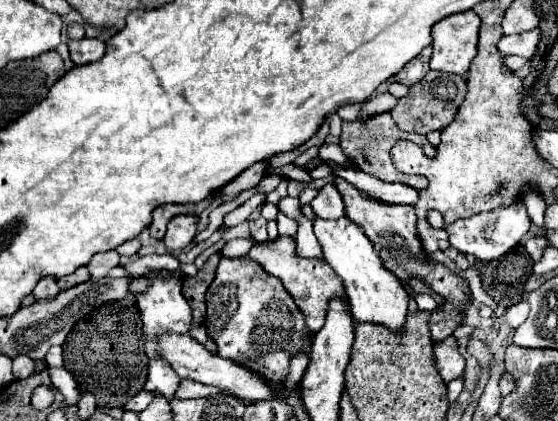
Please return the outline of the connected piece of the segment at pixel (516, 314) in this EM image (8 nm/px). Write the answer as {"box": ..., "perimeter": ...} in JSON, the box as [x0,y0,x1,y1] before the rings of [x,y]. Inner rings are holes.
{"box":[504,299,530,329],"perimeter":[[[525,299],[516,303],[516,305],[512,305],[512,307],[508,307],[504,315],[506,325],[516,329],[520,323],[524,323],[524,319],[528,317],[528,311],[530,311],[530,307],[528,307],[528,302]]]}

